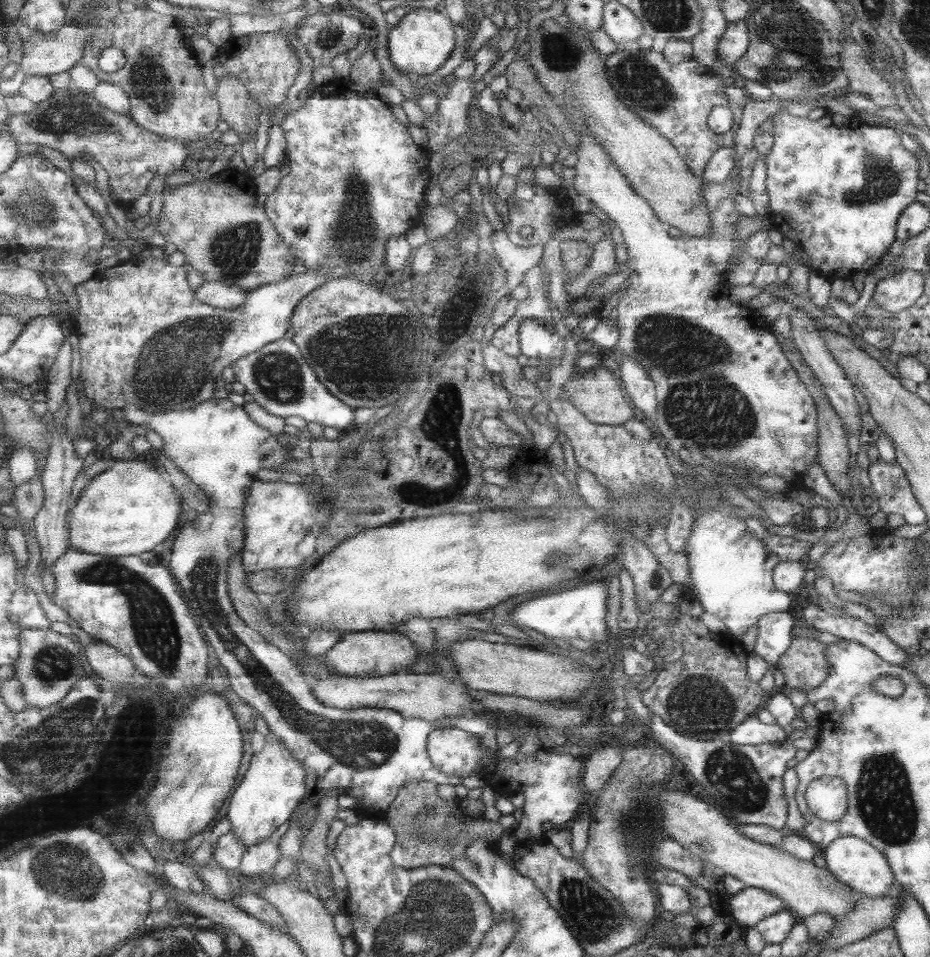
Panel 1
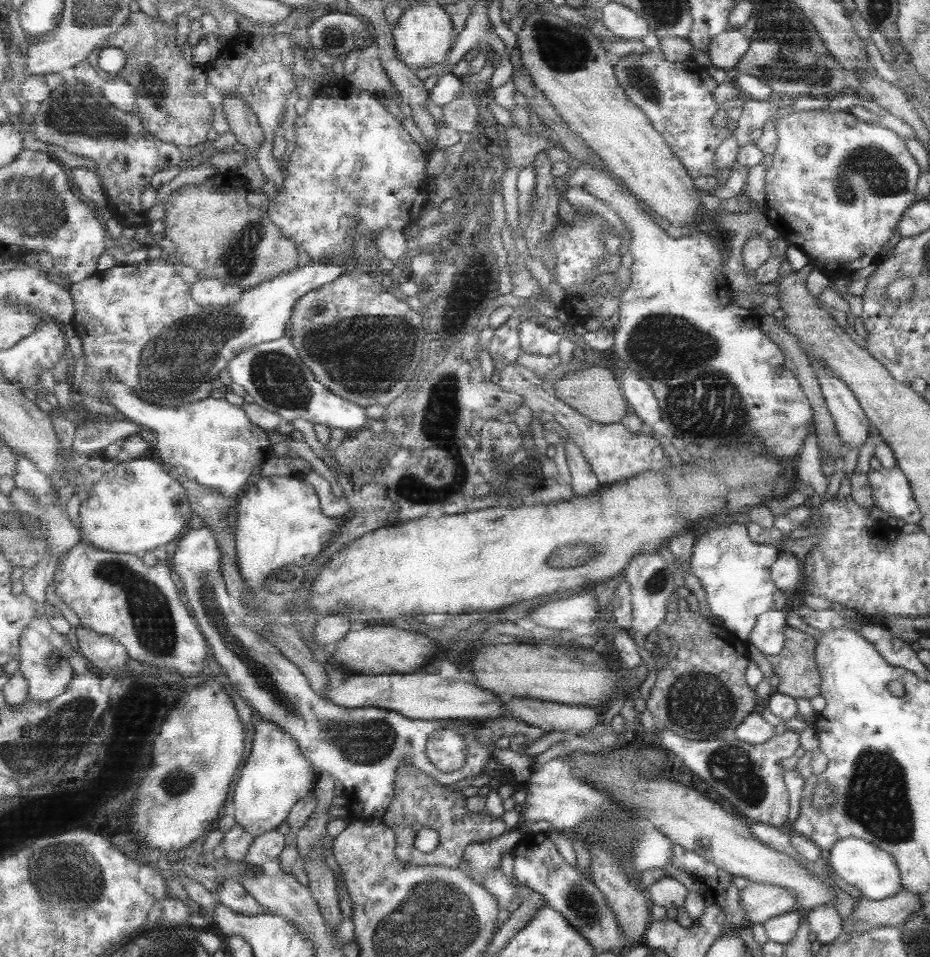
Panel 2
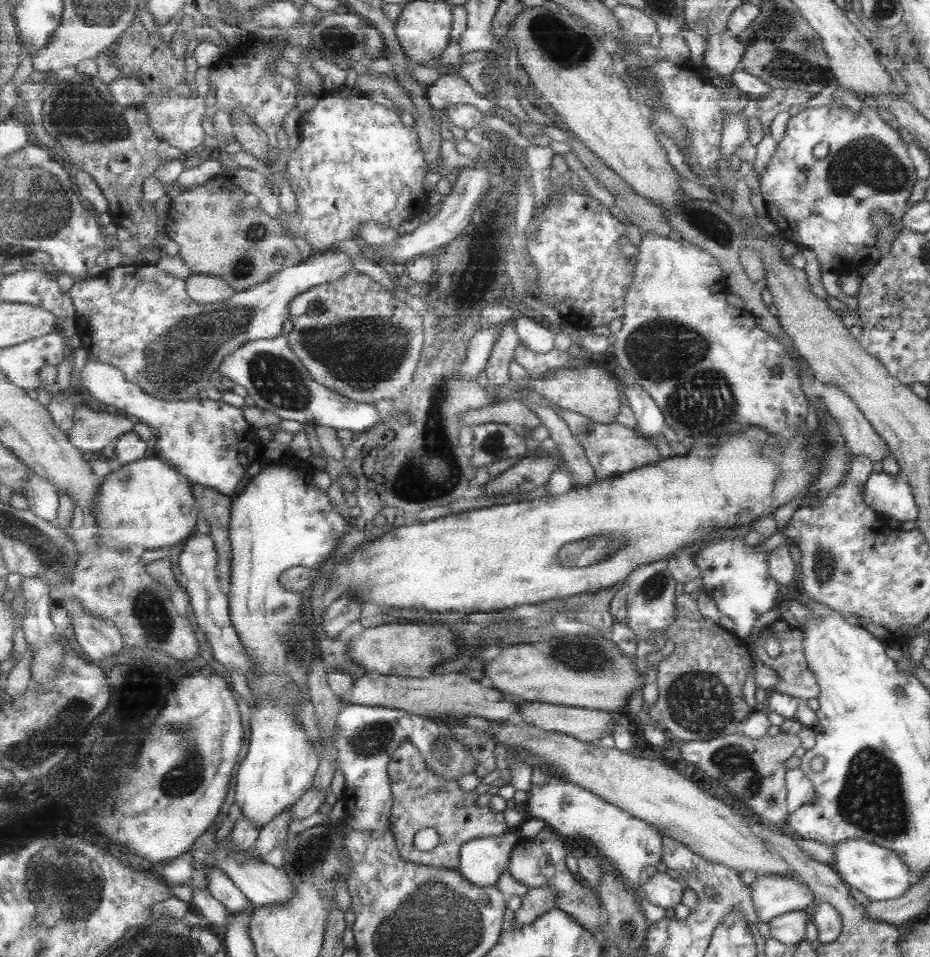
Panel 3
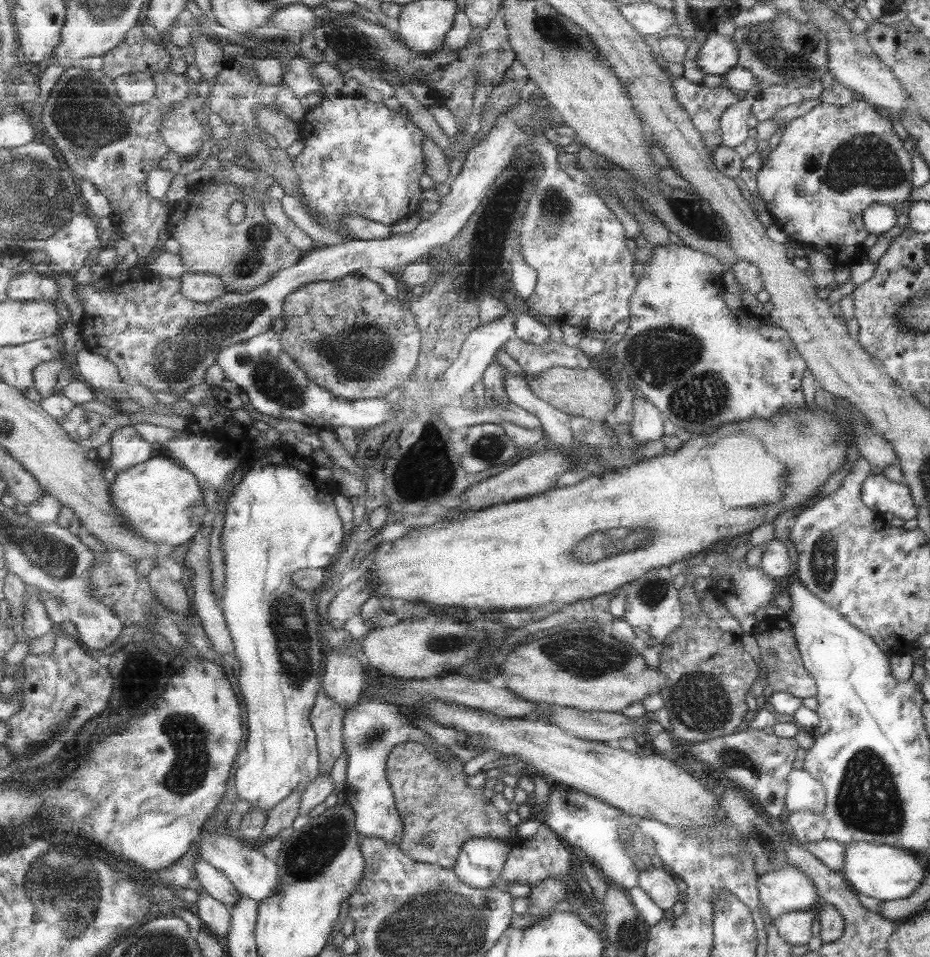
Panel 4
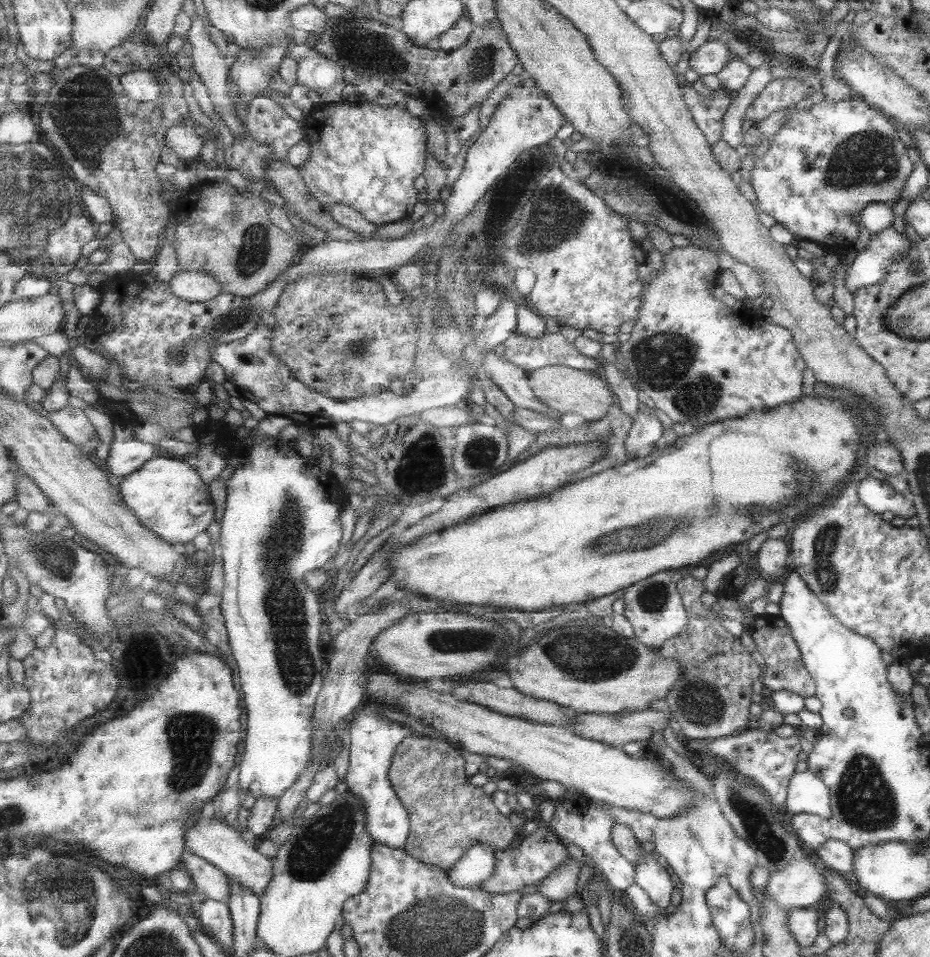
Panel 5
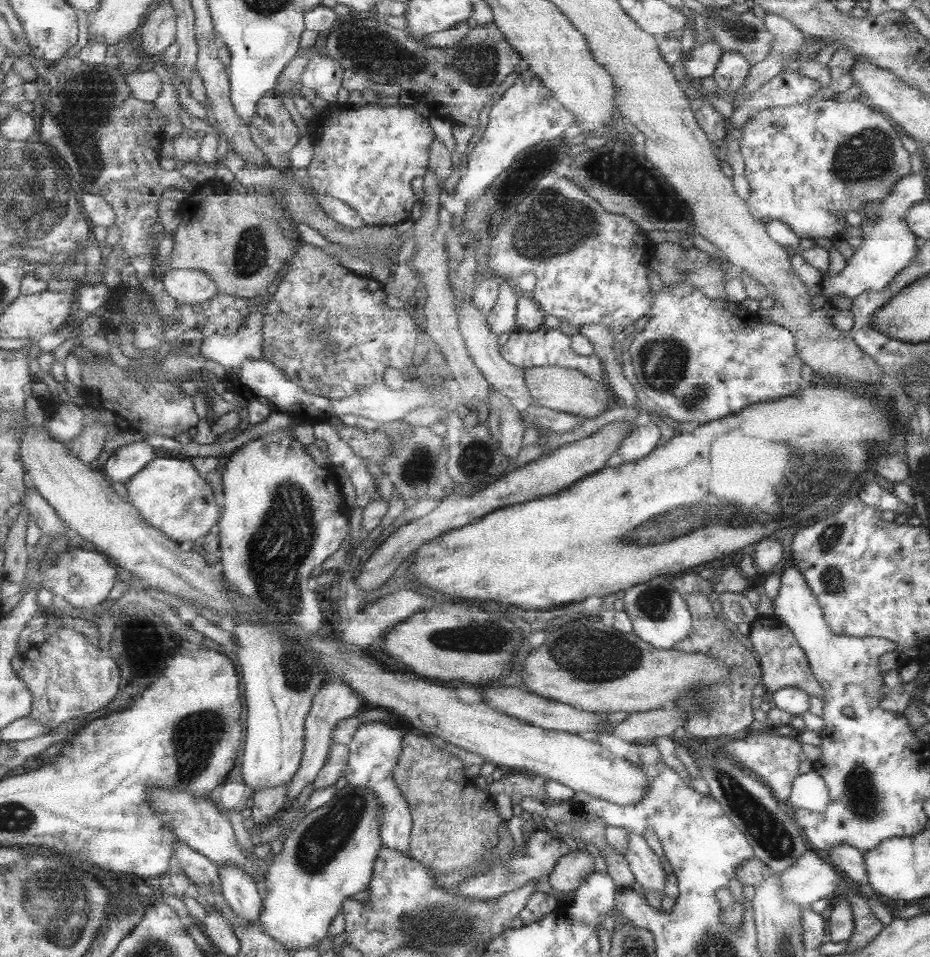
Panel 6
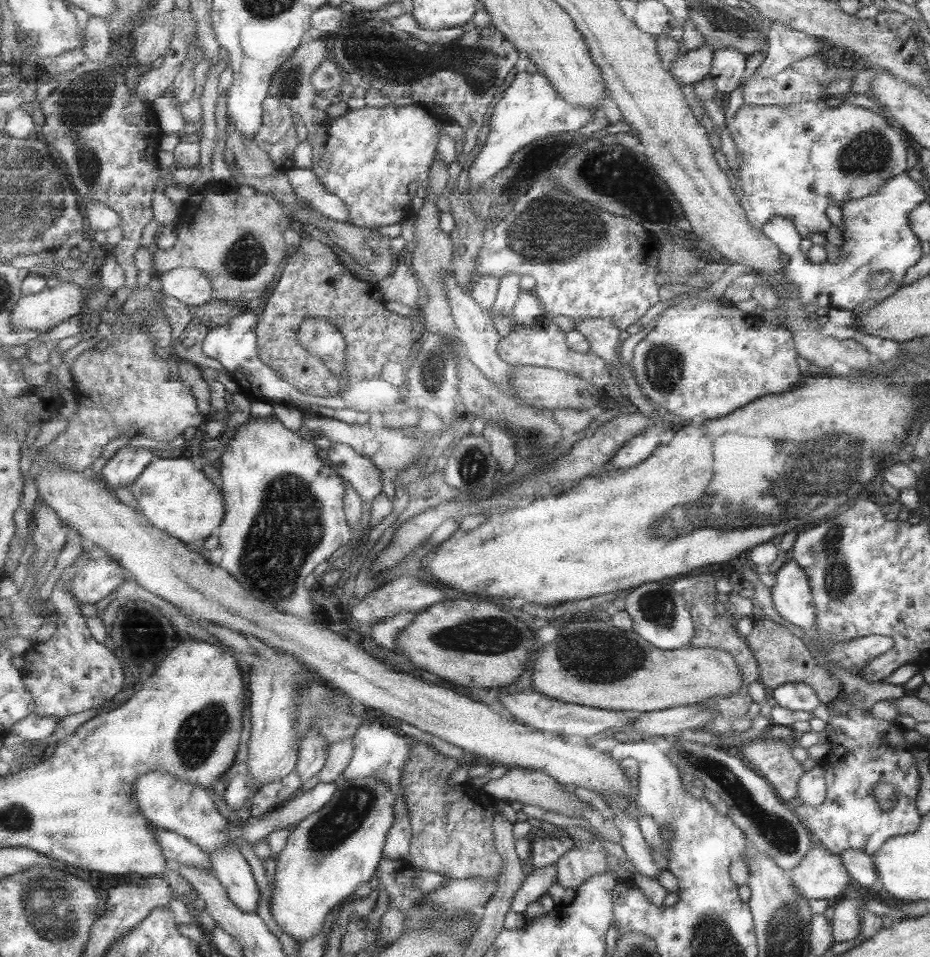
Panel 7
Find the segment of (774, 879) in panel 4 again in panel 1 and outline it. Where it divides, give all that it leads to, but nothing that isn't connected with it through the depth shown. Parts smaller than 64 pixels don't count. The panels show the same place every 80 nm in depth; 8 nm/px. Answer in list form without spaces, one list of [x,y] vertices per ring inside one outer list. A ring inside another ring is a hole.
[[[745,886],[741,891],[732,895],[730,900],[732,915],[746,929],[784,909],[784,902],[776,897],[776,894],[755,887]]]

